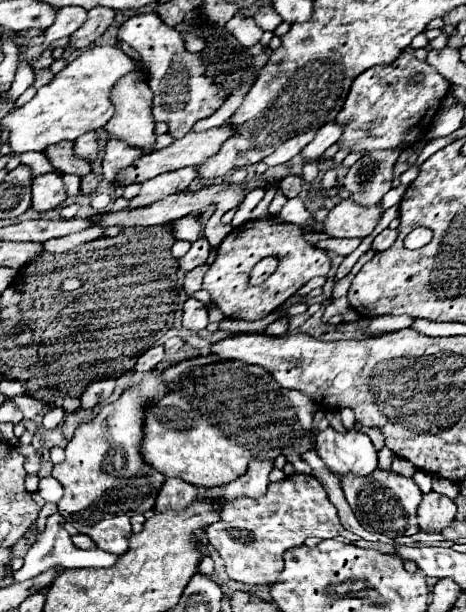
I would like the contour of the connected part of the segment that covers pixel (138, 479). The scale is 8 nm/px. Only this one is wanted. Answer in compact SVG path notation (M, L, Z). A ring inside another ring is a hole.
M151 370L115 402L105 404L91 422L81 424L65 448L65 462L53 466L53 478L59 480L65 490L57 508L79 528L79 532L87 532L87 536L105 552L127 552L129 536L133 534L131 516L153 510L157 492L161 490L161 484L165 484L165 476L145 464L141 456L145 408L155 400L161 400L165 392L169 392L169 388L161 372Z

